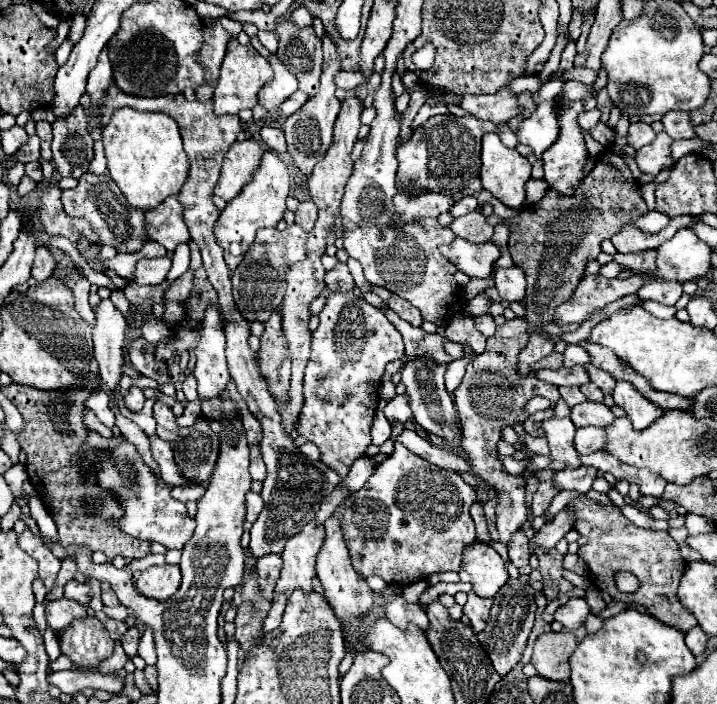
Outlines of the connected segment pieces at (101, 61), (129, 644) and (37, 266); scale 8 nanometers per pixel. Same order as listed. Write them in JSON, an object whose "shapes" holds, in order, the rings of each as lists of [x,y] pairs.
{"shapes":[[[[104,48],[104,52],[100,52],[98,56],[96,68],[88,76],[86,94],[90,94],[92,98],[92,108],[94,104],[98,104],[98,100],[104,98],[104,90],[108,88],[108,84],[112,84],[112,64],[108,60],[108,48]]],[[[130,628],[124,636],[122,636],[122,640],[120,640],[120,644],[122,644],[122,648],[124,648],[124,652],[128,654],[128,658],[134,658],[134,656],[138,656],[138,640],[140,640],[140,630],[138,628]]],[[[38,246],[36,260],[32,266],[32,278],[36,282],[44,282],[46,278],[50,278],[54,274],[54,268],[56,268],[56,258],[52,256],[52,252],[46,246]]]]}

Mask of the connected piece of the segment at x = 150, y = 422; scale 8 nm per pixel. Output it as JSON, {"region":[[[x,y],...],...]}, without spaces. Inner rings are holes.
{"region":[[[122,397],[117,401],[121,414],[132,420],[132,422],[136,422],[136,424],[146,432],[146,434],[154,434],[154,430],[156,430],[156,422],[154,422],[154,418],[152,418],[152,404],[154,404],[154,398],[148,398],[144,410],[134,414],[134,412],[131,412],[125,407]]]}

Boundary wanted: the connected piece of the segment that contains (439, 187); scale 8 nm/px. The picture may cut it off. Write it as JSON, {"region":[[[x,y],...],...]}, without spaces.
{"region":[[[452,114],[434,116],[414,130],[408,144],[398,146],[398,186],[408,190],[408,186],[422,186],[430,192],[444,192],[454,200],[472,196],[480,190],[480,144],[482,136],[488,132],[498,132],[498,126],[492,122],[482,122],[476,116],[458,118]]]}

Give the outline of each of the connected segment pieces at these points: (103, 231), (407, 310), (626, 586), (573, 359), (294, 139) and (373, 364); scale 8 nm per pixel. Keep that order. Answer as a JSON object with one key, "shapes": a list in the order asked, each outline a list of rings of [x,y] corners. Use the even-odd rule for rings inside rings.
{"shapes":[[[[84,174],[78,180],[78,186],[74,190],[62,192],[62,204],[68,216],[86,218],[90,220],[94,232],[100,236],[102,244],[114,246],[118,252],[136,252],[144,246],[144,212],[136,210],[128,204],[116,182],[108,174]]],[[[372,286],[372,292],[378,294],[378,296],[388,304],[388,308],[394,310],[402,320],[406,320],[406,322],[412,324],[412,326],[422,326],[422,316],[420,316],[420,312],[418,312],[418,308],[414,308],[412,304],[408,304],[404,298],[396,296],[396,294],[388,292],[388,290],[376,288],[376,286]]],[[[618,572],[614,576],[616,586],[621,592],[632,593],[636,591],[639,586],[638,579],[629,572]]],[[[568,344],[566,352],[564,352],[564,366],[574,368],[578,364],[588,364],[590,356],[588,352],[584,352],[584,348],[580,348],[578,344]]],[[[326,34],[322,38],[322,48],[324,48],[324,68],[322,68],[322,78],[320,78],[320,92],[316,96],[312,96],[304,104],[304,108],[300,108],[300,112],[294,112],[284,122],[284,134],[286,134],[286,142],[288,142],[288,152],[290,152],[292,160],[294,160],[294,164],[298,166],[298,170],[304,176],[312,174],[312,168],[324,158],[326,150],[330,148],[334,120],[336,120],[338,110],[340,110],[340,100],[334,96],[334,92],[336,92],[334,74],[340,72],[340,64],[338,64],[340,60],[336,56],[336,44]]],[[[330,294],[320,312],[320,326],[312,332],[312,356],[304,372],[304,408],[298,422],[298,434],[314,442],[322,452],[322,462],[336,470],[340,480],[346,478],[352,462],[370,446],[370,426],[378,404],[380,378],[390,360],[404,356],[402,334],[390,324],[384,312],[370,306],[366,300],[350,294]]]]}

